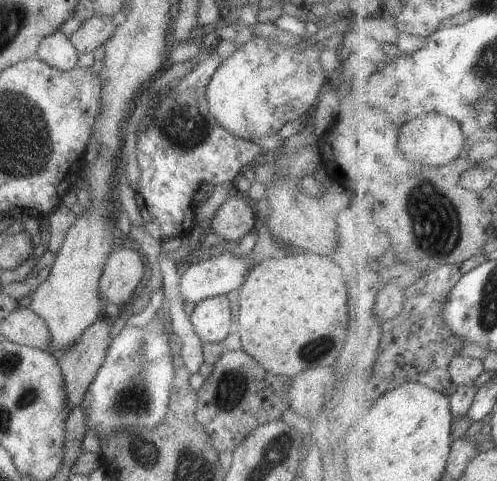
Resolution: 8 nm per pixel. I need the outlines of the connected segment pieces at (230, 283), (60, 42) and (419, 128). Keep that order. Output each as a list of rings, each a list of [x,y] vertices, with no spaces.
[[[226,247],[217,256],[182,268],[177,288],[183,304],[197,304],[205,298],[227,295],[230,291],[239,289],[245,275],[250,272],[249,258],[250,253],[237,258]]]
[[[53,32],[39,42],[35,58],[59,71],[69,71],[78,67],[78,51],[71,45],[68,36]]]
[[[429,113],[418,116],[401,124],[398,134],[399,148],[411,162],[422,164],[425,168],[448,165],[452,160],[463,154],[465,134],[461,123],[439,113]]]

